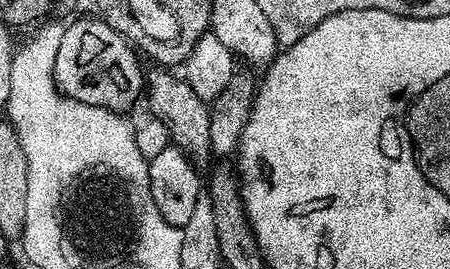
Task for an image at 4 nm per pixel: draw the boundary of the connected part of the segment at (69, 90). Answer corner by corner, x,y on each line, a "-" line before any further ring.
96,19
77,20
69,29
66,27
62,31
59,54
55,54
53,83
56,84
57,90
62,97
70,100
78,100
84,104
94,104
100,108
126,110
125,108
131,107
140,96
142,99
147,80
143,75
143,68
141,72
141,64
137,61
138,53
135,51
134,45
120,32
115,31
112,26
105,23
104,19

